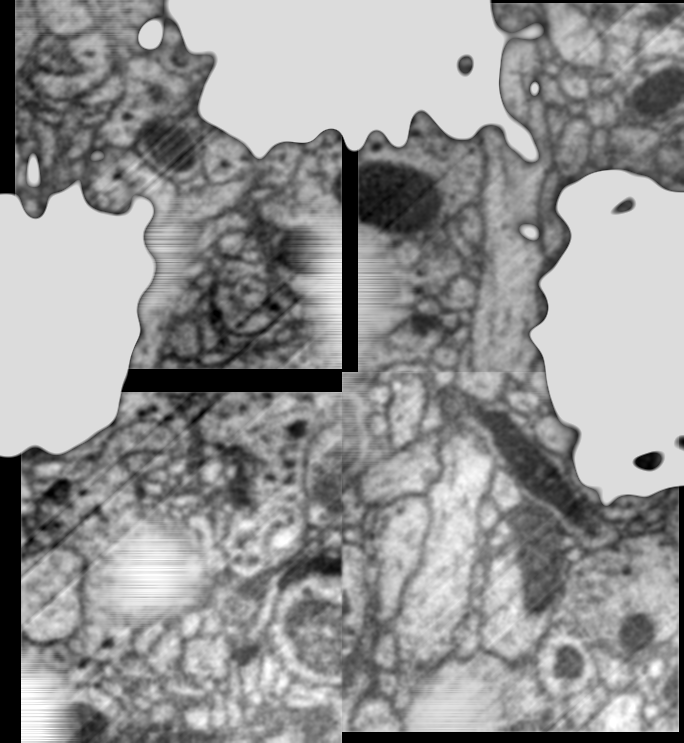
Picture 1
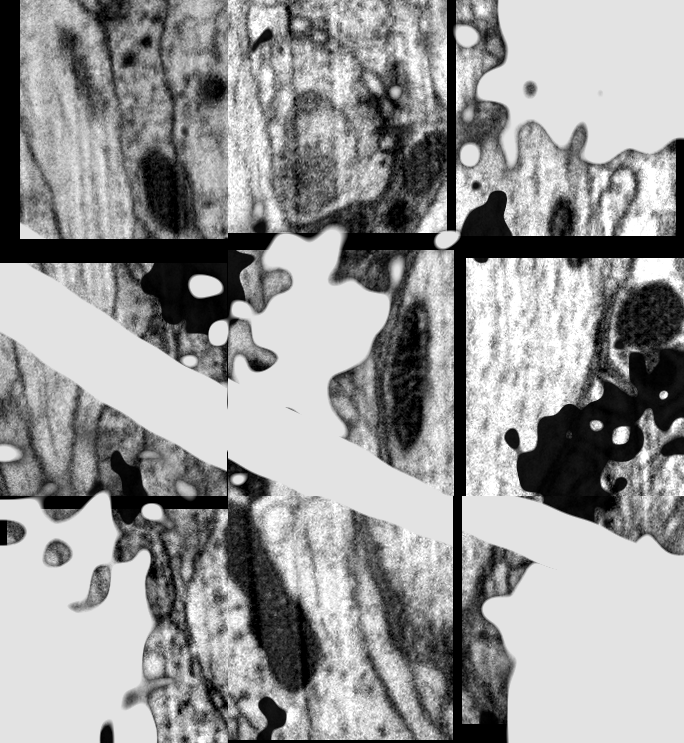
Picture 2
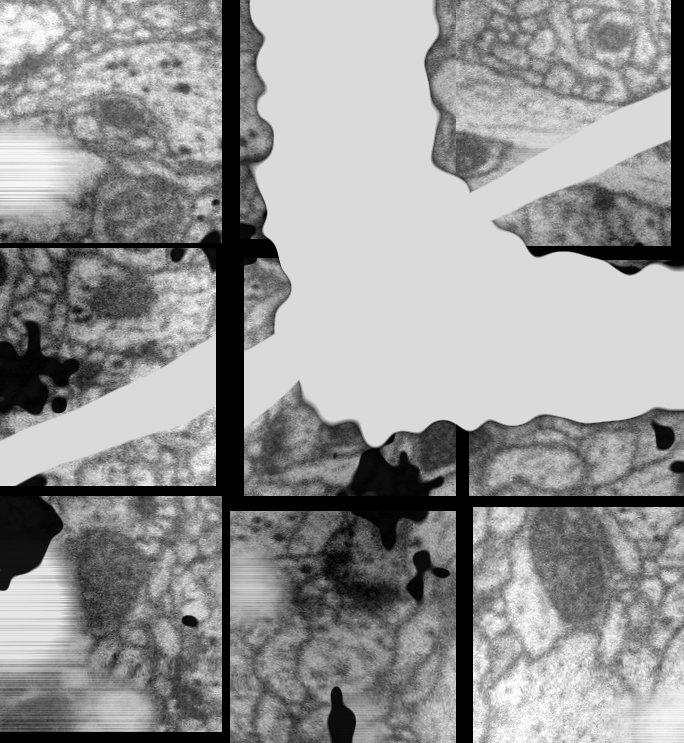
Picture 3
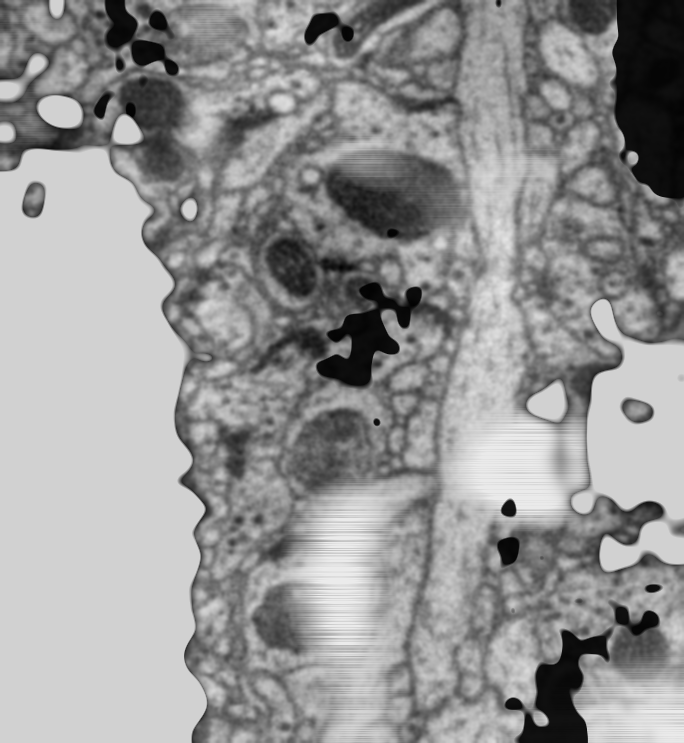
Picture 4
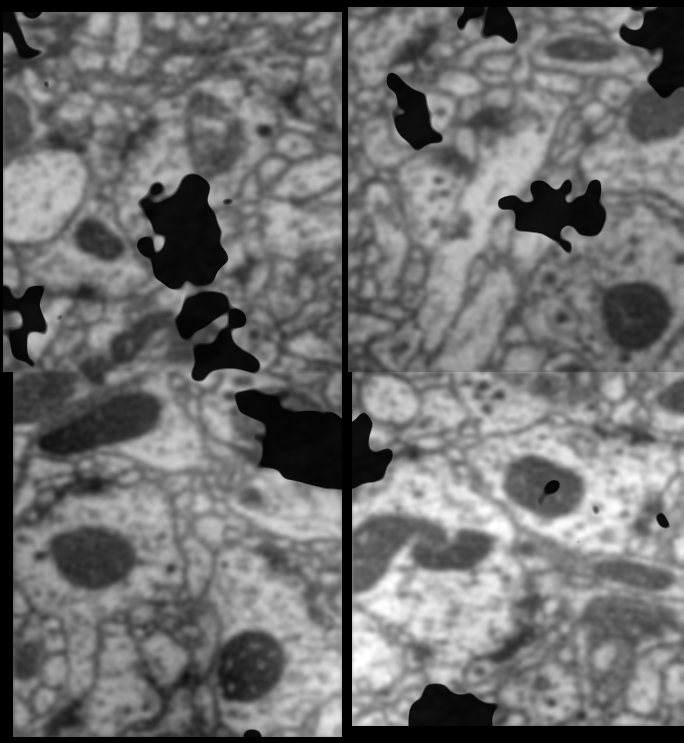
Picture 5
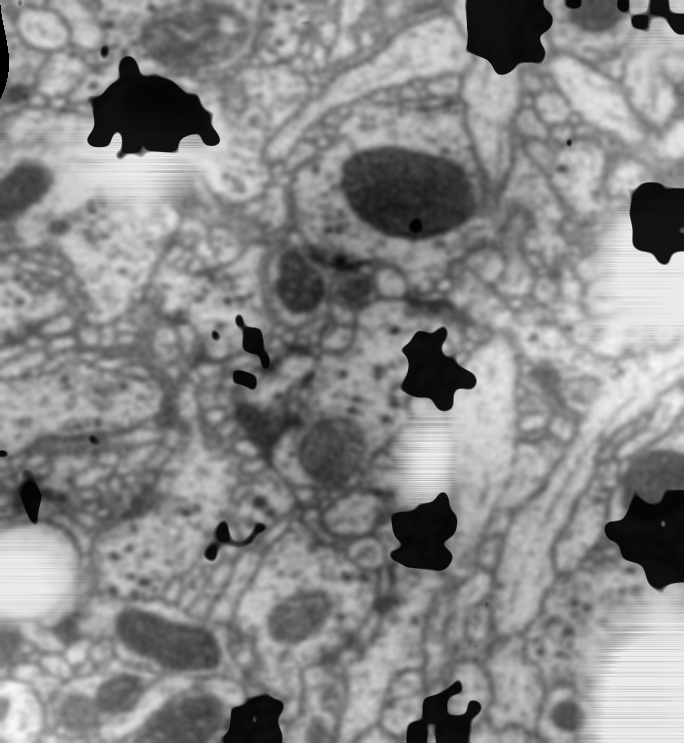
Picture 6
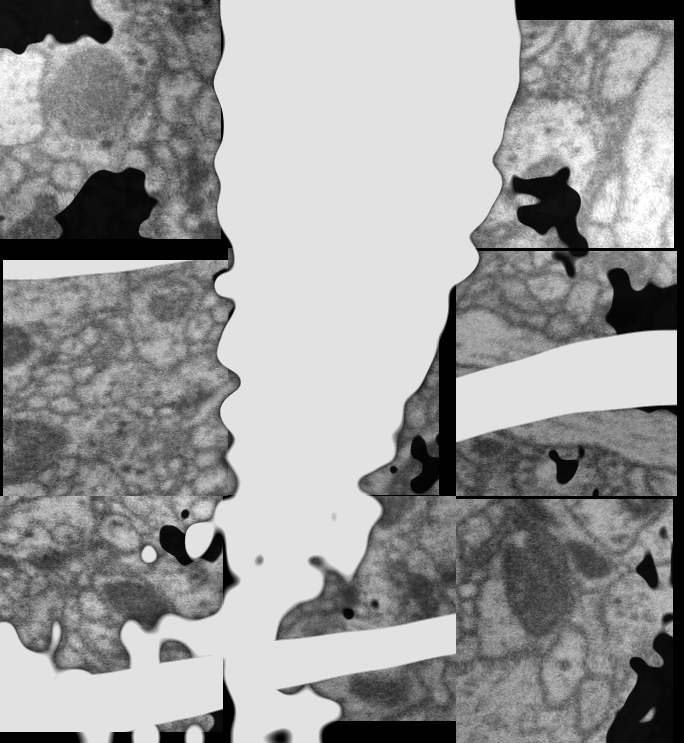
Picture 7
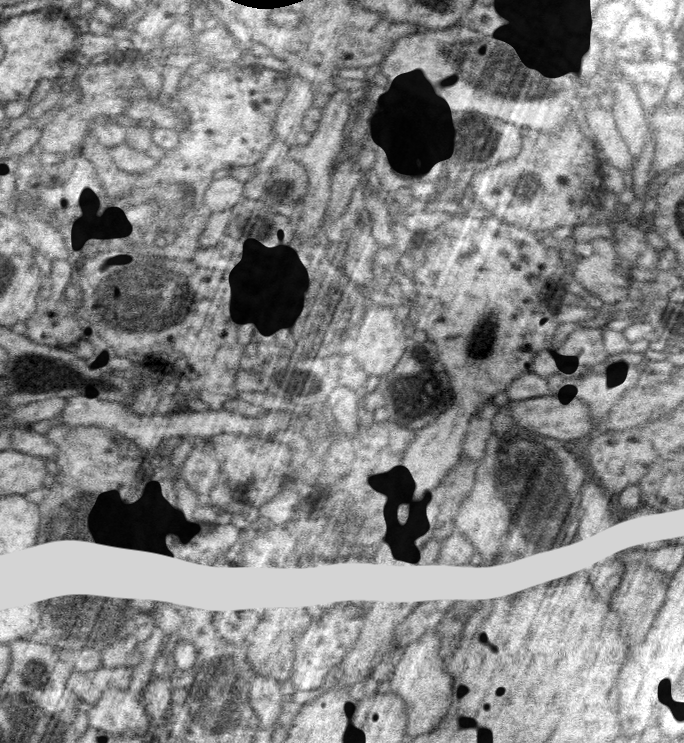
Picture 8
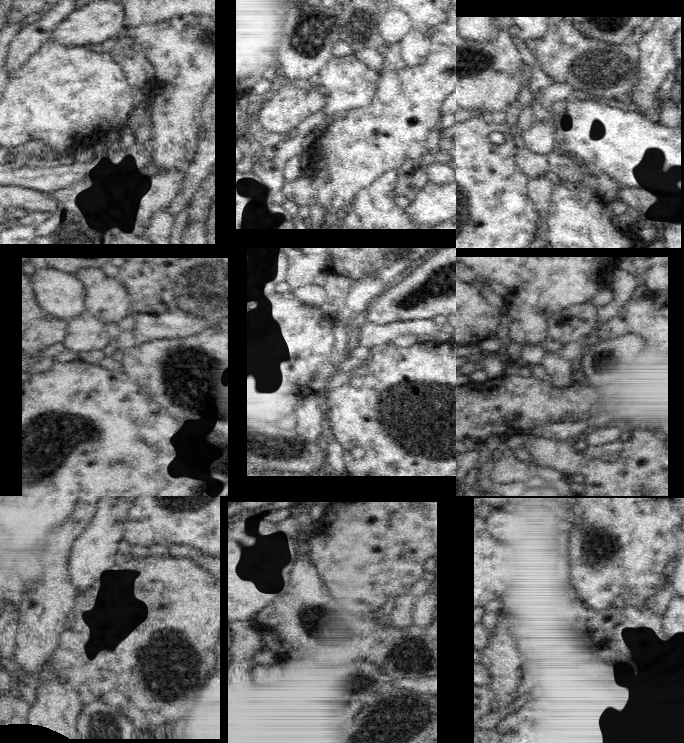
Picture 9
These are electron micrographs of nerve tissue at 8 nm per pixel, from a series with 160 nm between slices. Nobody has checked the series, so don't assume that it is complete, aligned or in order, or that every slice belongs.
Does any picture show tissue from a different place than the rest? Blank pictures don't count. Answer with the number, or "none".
2

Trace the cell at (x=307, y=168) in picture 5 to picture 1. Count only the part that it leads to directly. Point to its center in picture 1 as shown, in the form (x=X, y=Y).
(x=409, y=472)

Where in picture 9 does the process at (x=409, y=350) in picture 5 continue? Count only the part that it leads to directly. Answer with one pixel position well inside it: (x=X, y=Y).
(x=156, y=194)

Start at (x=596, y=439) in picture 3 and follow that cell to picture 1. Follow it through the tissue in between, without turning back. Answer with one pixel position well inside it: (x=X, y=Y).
(x=553, y=432)

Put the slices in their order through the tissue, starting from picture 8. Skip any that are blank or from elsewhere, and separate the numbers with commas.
8, 3, 7, 1, 4, 6, 9, 5

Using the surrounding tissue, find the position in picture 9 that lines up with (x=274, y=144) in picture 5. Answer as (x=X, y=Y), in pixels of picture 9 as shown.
(x=29, y=5)

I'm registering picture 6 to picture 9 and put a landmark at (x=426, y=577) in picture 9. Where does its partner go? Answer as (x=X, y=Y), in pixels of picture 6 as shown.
(x=218, y=571)

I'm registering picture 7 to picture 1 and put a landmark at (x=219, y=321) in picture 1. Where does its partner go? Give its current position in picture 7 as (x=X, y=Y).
(x=210, y=365)

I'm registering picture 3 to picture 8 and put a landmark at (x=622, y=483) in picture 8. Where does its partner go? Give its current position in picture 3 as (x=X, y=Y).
(x=651, y=526)

